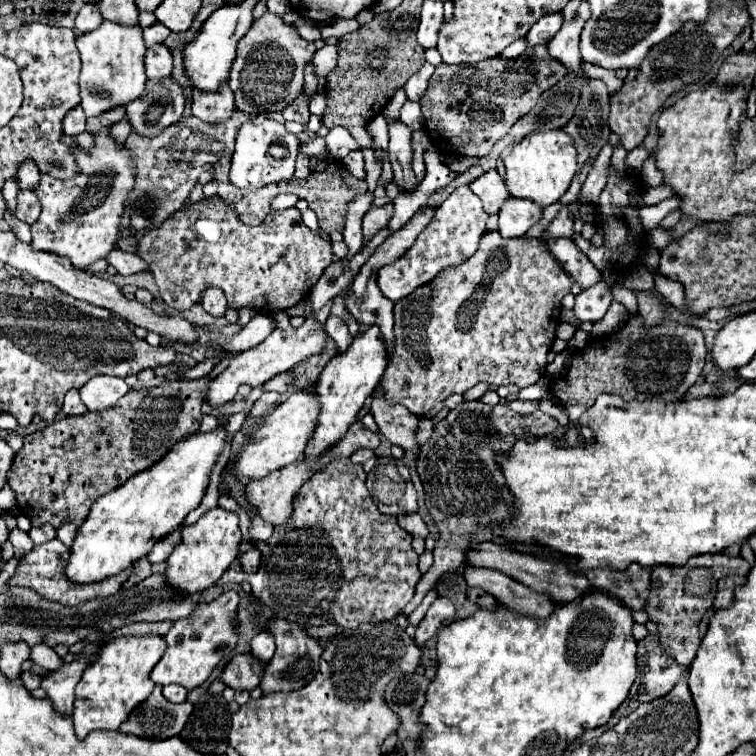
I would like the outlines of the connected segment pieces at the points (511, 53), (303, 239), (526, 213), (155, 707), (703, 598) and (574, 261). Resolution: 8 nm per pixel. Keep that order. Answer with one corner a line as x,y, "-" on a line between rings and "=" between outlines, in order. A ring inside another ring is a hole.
519,39
519,41
513,41
513,43
511,43
499,57
501,57
501,59
515,59
515,57
519,57
525,49
527,49
525,39
=
219,197
203,199
199,203
187,203
159,227
145,231
137,241
137,255
147,261
147,265
151,265
151,273
159,287
161,299
177,311
185,311
195,303
201,303
203,291
211,285
219,287
225,293
227,305
231,309
253,307
261,313
285,311
307,299
311,287
319,281
325,267
329,267
333,259
331,243
307,229
301,221
301,213
295,207
285,211
271,211
261,225
251,227
241,223
233,209
229,209
=
511,197
507,205
503,205
499,213
499,233
505,239
523,237
529,227
533,227
543,215
543,209
539,205
531,205
531,201
519,201
517,197
=
157,685
151,693
151,697
141,703
133,713
131,719
127,719
121,725
121,733
131,733
143,739
169,739
173,735
179,735
185,723
189,721
193,711
191,703
169,703
161,693
161,687
=
699,555
699,557
689,559
687,565
679,567
679,569
671,569
665,565
651,569
651,593
649,593
649,599
645,601
645,611
647,611
649,619
657,625
657,637
659,637
661,647
679,665
683,665
683,667
691,665
691,661
701,645
701,635
699,635
697,625
699,625
701,617
705,615
705,611
713,605
713,599
715,599
715,593
713,593
715,587
693,587
693,585
695,583
715,585
721,577
731,575
731,573
747,575
749,573
747,561
743,561
739,557
739,563
735,559
735,569
731,569
731,559
719,561
717,555
-
693,569
699,569
699,571
693,571
-
693,573
697,573
697,575
693,575
-
677,585
681,585
681,587
677,587
=
549,237
545,243
547,243
549,251
555,255
555,259
563,265
563,269
571,275
571,279
581,285
581,289
587,289
587,287
599,283
601,271
587,259
587,255
583,255
577,249
573,239

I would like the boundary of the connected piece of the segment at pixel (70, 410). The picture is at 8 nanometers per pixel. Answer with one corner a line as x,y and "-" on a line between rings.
71,389
71,391
65,395
63,413
69,415
69,417
77,417
77,415
85,415
85,413
87,413
87,407
83,405
83,401
81,401
77,389

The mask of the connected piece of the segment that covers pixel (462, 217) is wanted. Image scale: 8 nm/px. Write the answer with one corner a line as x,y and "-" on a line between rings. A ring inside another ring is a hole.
467,185
457,187
435,211
423,233
419,233
415,245
401,259
379,271
377,283
383,295
397,303
403,297
411,295
417,287
431,283
445,267
457,267
467,261
477,251
479,239
485,233
485,221
487,213
483,211
479,197

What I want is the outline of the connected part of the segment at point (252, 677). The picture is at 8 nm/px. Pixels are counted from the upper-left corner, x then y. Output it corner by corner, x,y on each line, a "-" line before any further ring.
251,653
235,655
223,669
223,683
235,691
253,691
263,679
265,663

